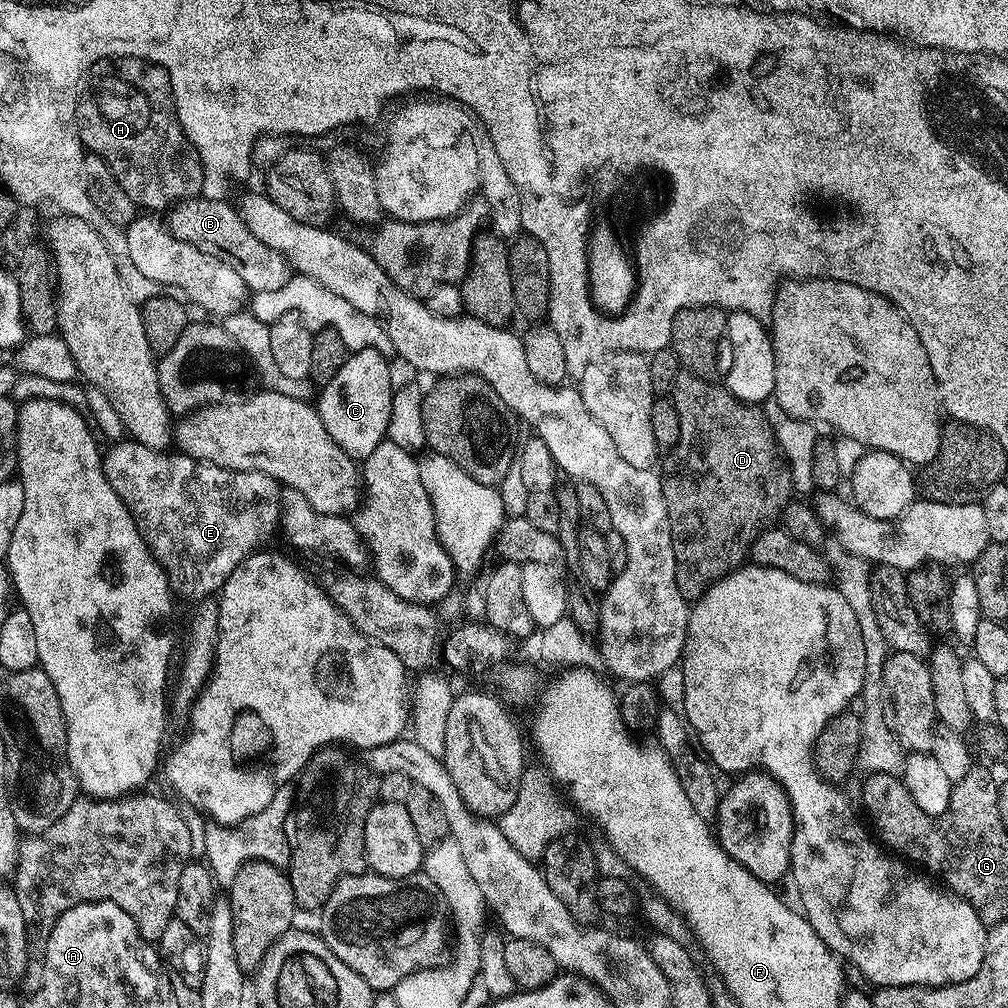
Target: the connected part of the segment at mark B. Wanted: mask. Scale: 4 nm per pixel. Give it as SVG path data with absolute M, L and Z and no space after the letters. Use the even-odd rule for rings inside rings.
M195 198L179 205L176 221L170 224L172 233L182 238L182 242L190 242L190 246L202 250L202 254L210 254L210 258L218 258L218 262L226 262L226 266L230 266L230 270L234 270L234 274L238 274L252 292L278 290L278 286L286 286L290 279L288 260L283 253L256 238L244 225L239 211L228 203L227 199Z

